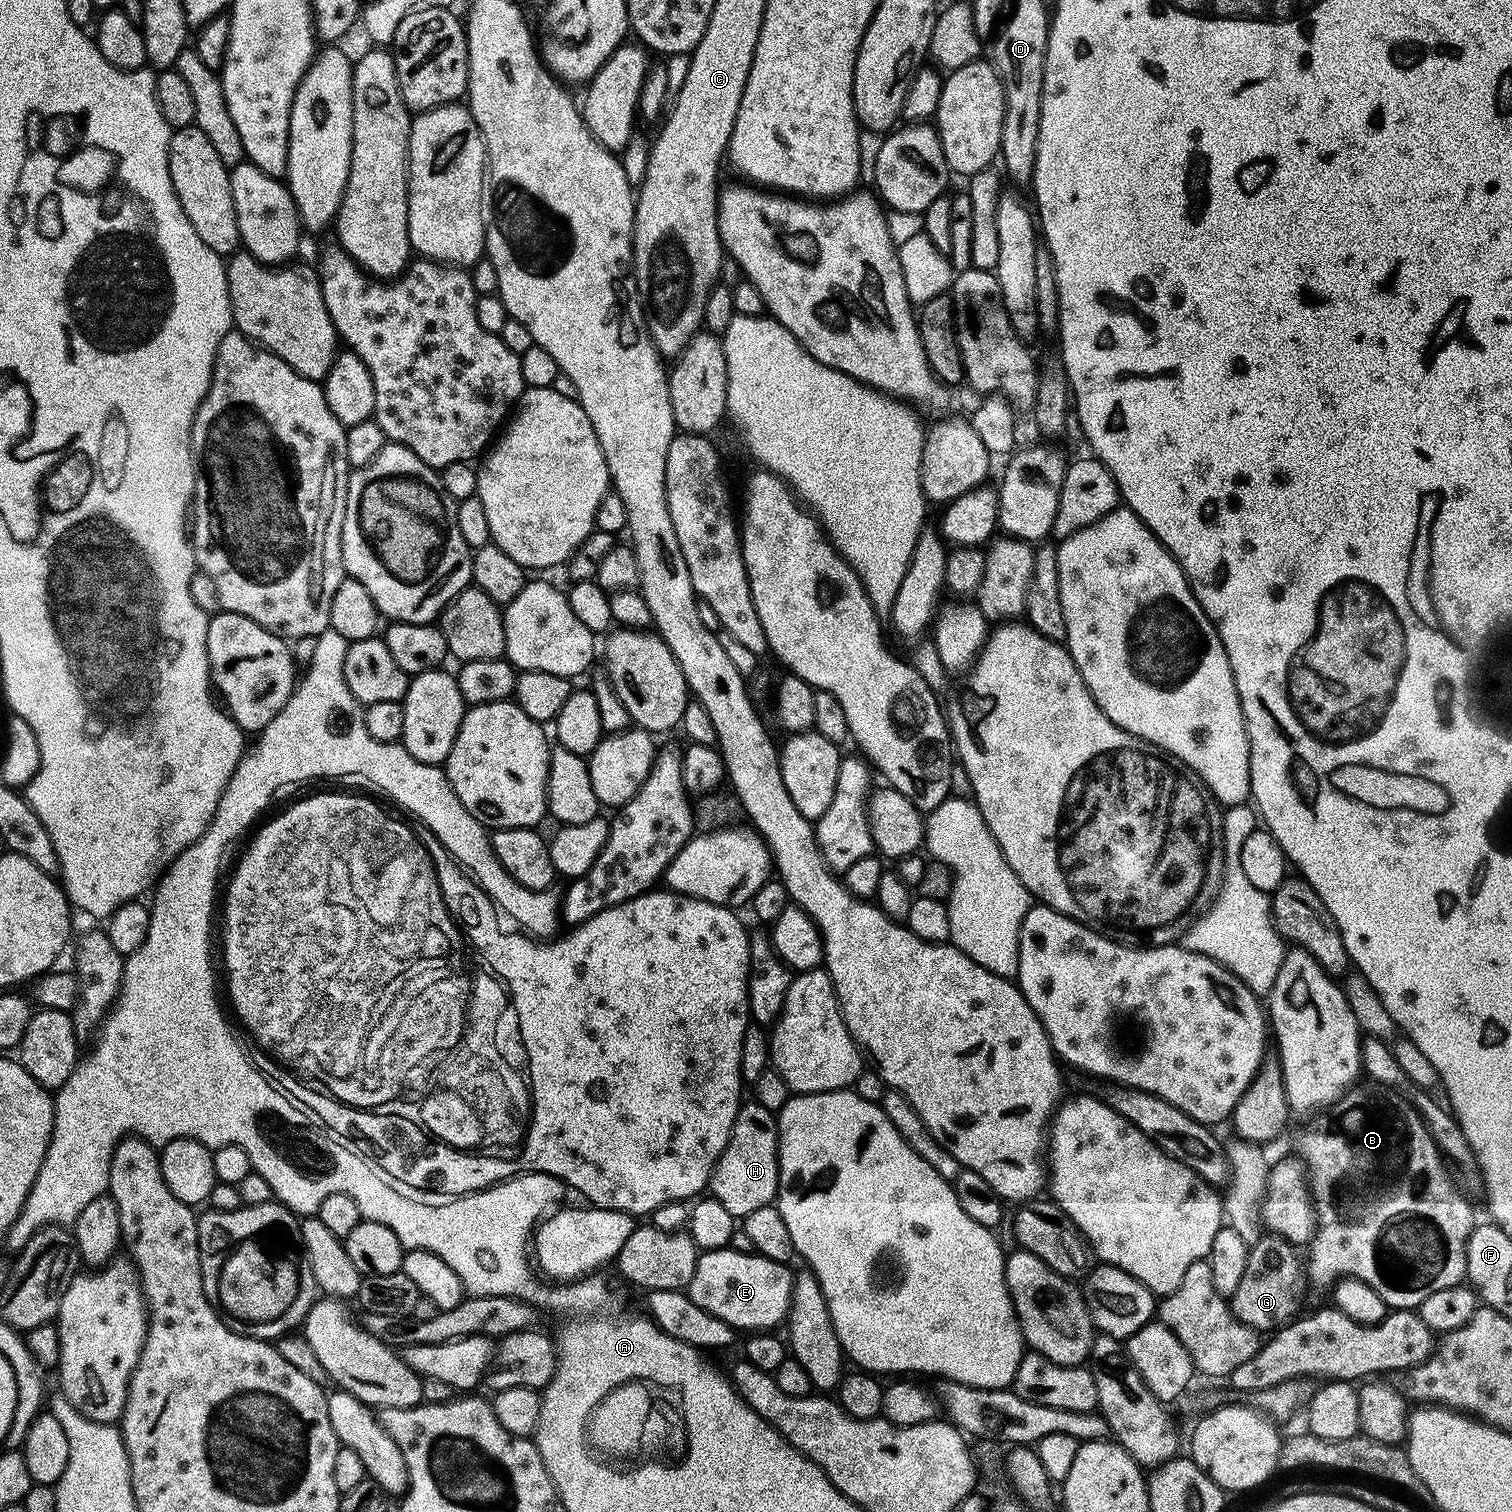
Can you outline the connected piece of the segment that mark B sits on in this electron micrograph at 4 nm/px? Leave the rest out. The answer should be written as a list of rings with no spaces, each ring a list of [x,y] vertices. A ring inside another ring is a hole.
[[[1353,1087],[1327,1110],[1313,1115],[1307,1121],[1309,1124],[1305,1126],[1304,1133],[1300,1136],[1298,1155],[1304,1161],[1308,1173],[1308,1186],[1316,1213],[1316,1226],[1306,1248],[1308,1251],[1308,1256],[1306,1252],[1306,1276],[1311,1283],[1313,1280],[1316,1284],[1328,1284],[1328,1286],[1335,1285],[1336,1281],[1343,1277],[1353,1276],[1356,1280],[1366,1282],[1366,1286],[1370,1286],[1370,1290],[1377,1292],[1387,1302],[1389,1309],[1416,1310],[1419,1309],[1422,1302],[1426,1302],[1426,1298],[1430,1298],[1430,1294],[1435,1294],[1438,1290],[1446,1290],[1455,1284],[1465,1283],[1468,1275],[1466,1242],[1478,1223],[1478,1217],[1476,1217],[1475,1210],[1472,1209],[1471,1202],[1456,1189],[1456,1184],[1452,1181],[1453,1173],[1450,1171],[1449,1161],[1440,1151],[1436,1140],[1432,1137],[1431,1130],[1424,1124],[1424,1120],[1416,1108],[1407,1099],[1404,1101],[1399,1096],[1401,1093],[1391,1087],[1360,1087]]]

